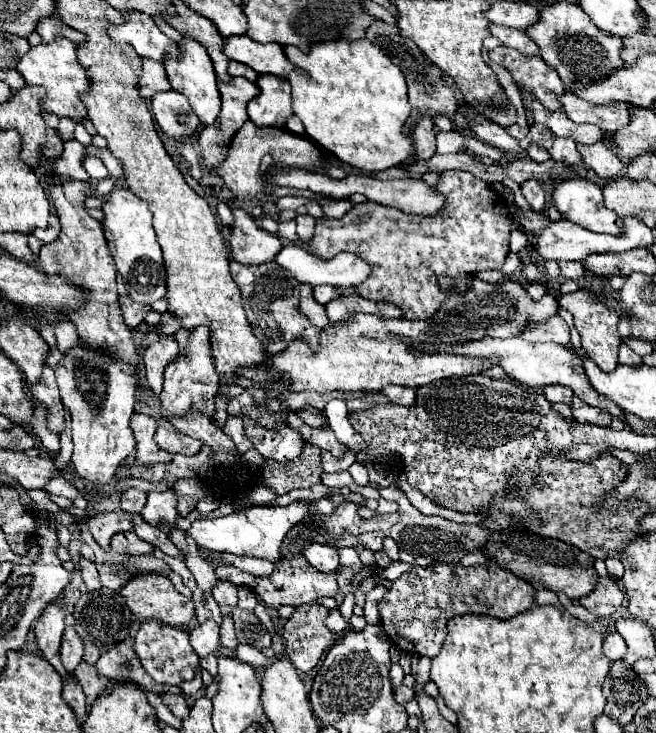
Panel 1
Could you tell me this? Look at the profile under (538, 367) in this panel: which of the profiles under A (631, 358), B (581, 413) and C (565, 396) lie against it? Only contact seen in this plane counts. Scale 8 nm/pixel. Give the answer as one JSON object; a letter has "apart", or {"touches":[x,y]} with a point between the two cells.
{"A":"apart","B":{"touches":[593,405]},"C":{"touches":[561,385]}}

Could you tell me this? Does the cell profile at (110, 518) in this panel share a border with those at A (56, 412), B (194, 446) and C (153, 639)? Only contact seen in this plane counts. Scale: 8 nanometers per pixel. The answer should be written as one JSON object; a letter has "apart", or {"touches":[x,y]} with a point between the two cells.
{"A":"apart","B":"apart","C":"apart"}

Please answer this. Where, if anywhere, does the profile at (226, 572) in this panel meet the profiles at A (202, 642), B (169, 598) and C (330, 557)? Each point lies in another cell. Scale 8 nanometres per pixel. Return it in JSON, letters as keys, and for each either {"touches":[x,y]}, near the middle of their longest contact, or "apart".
{"A":"apart","B":"apart","C":{"touches":[316,567]}}

